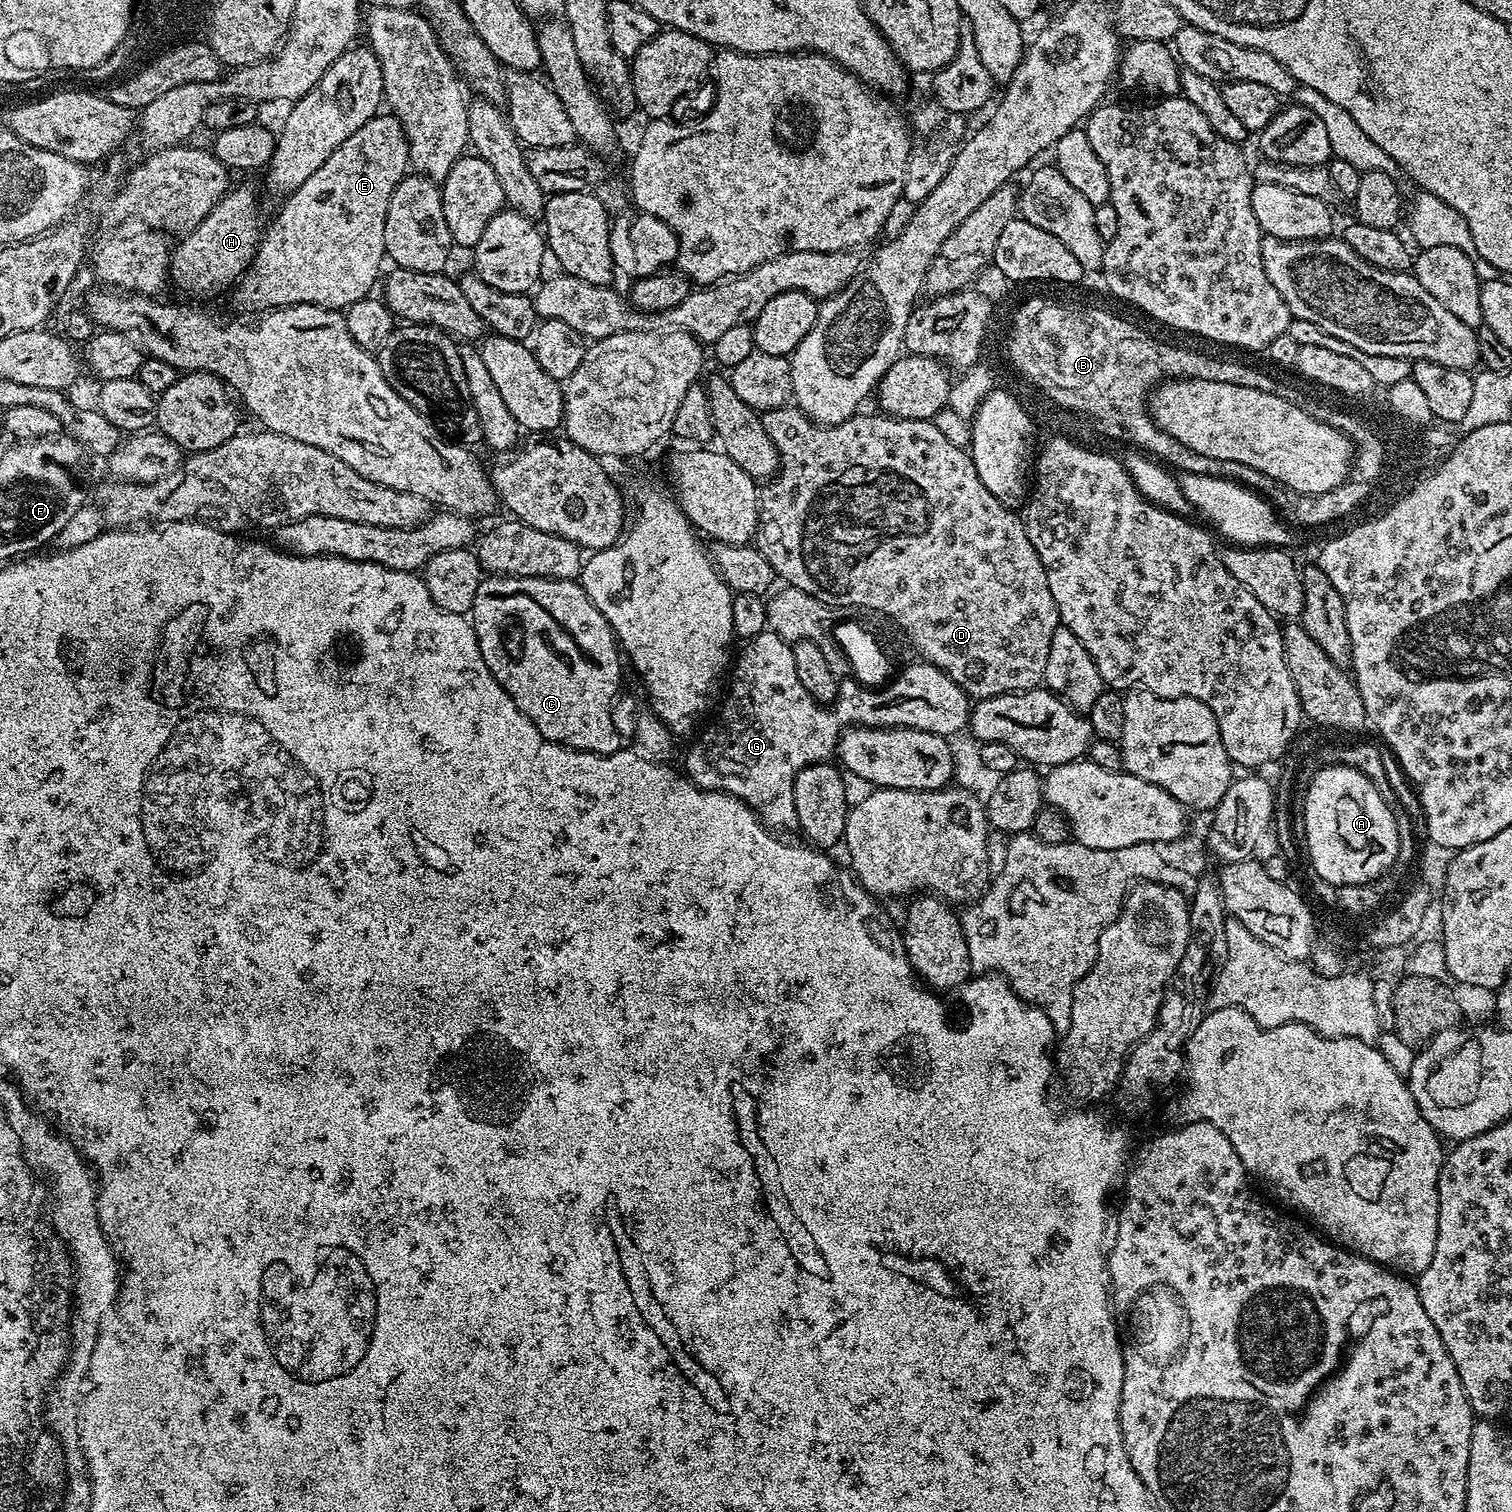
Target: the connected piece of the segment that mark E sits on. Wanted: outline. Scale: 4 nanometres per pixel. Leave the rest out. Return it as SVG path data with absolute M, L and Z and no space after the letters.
M378 114L359 130L354 130L294 194L283 201L280 213L261 235L256 256L247 272L235 285L236 300L248 314L263 314L287 304L317 304L323 308L347 310L354 302L366 298L381 279L380 267L386 264L386 210L390 194L409 175L408 139L400 121L391 114Z

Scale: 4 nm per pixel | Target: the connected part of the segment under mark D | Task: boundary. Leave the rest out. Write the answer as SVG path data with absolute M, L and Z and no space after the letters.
M785 406L775 408L769 412L763 413L764 425L770 434L770 438L776 444L776 449L780 455L780 463L783 471L788 471L788 488L794 495L800 499L800 508L772 508L767 509L766 522L761 523L756 529L754 537L754 546L762 554L766 554L766 562L770 562L770 566L774 566L777 577L787 587L797 588L806 594L810 594L814 598L818 598L827 604L833 610L839 608L869 608L872 612L881 612L884 616L889 616L902 631L908 635L908 640L921 652L923 659L929 664L938 666L947 676L954 678L954 682L958 682L958 686L969 698L976 700L985 700L991 696L1001 696L1002 694L1010 694L1011 692L1028 692L1032 688L1041 687L1044 679L1044 671L1046 670L1046 658L1050 655L1050 638L1054 638L1054 630L1061 627L1060 615L1054 606L1054 598L1050 594L1050 582L1046 582L1046 570L1040 561L1040 555L1034 550L1034 546L1028 537L1028 531L1024 529L1024 520L1016 517L1017 513L1013 509L1007 508L1002 502L998 502L998 498L994 498L994 494L990 494L990 490L986 490L986 486L982 486L982 478L978 478L978 470L974 470L974 462L971 455L965 449L959 448L938 430L935 422L930 420L900 420L897 416L885 416L883 414L875 414L876 416L864 416L865 414L857 414L851 416L846 422L841 424L816 424L808 415L795 406Z

